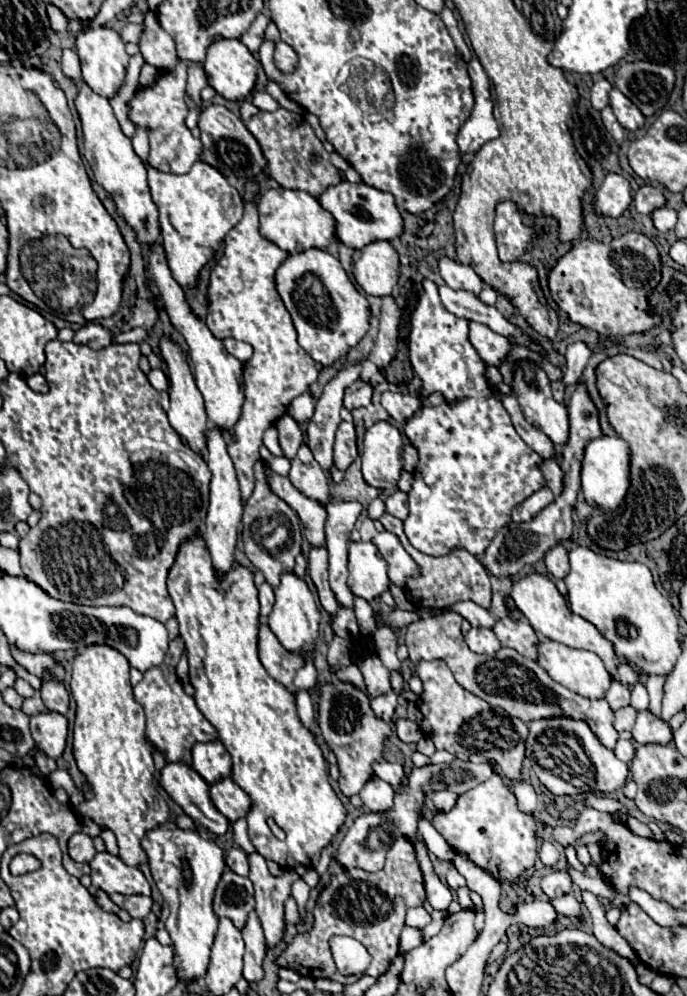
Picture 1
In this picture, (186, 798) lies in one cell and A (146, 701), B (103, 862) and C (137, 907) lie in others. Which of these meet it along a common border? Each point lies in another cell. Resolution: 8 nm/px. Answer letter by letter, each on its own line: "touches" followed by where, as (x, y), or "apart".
A: touches (179, 761)
B: apart
C: apart

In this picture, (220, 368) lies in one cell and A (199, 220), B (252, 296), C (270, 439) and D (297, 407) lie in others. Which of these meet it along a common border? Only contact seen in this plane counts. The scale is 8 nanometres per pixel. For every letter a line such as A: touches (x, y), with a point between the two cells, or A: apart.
A: touches (169, 267)
B: touches (243, 401)
C: apart
D: apart

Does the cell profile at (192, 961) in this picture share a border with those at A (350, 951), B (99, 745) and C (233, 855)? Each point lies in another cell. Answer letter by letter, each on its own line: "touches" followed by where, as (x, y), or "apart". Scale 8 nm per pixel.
A: apart
B: touches (143, 837)
C: touches (224, 860)

